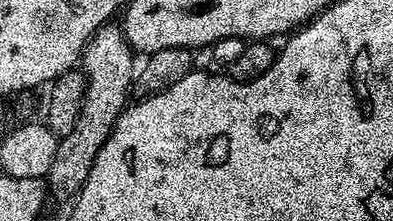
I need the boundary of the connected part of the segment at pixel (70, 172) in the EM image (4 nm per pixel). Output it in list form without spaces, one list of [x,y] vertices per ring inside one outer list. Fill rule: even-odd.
[[[108,22],[91,35],[91,41],[83,47],[81,71],[87,80],[81,110],[77,122],[69,134],[61,137],[53,166],[47,171],[45,180],[50,191],[61,199],[70,201],[82,189],[89,178],[89,170],[97,158],[99,148],[111,137],[115,123],[123,109],[128,107],[131,92],[131,75],[135,69],[137,56],[127,36],[118,23]],[[51,183],[51,184],[50,184]],[[55,191],[55,192],[54,192]]]

